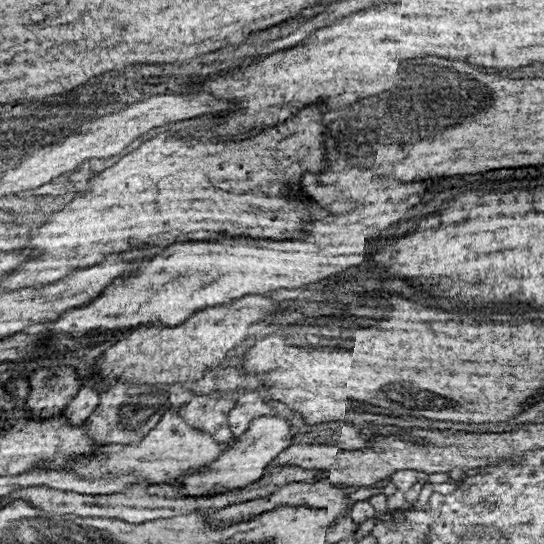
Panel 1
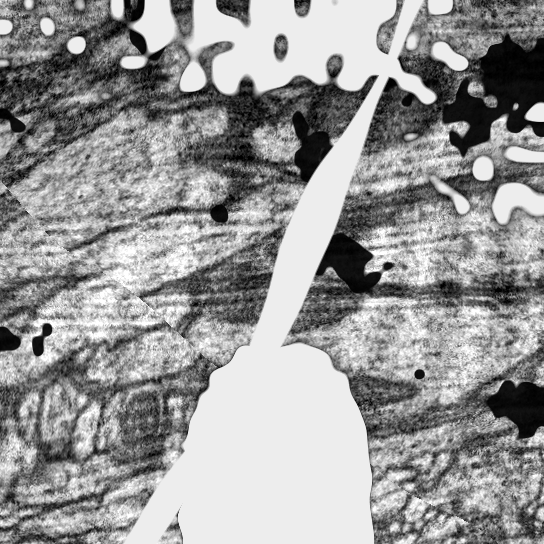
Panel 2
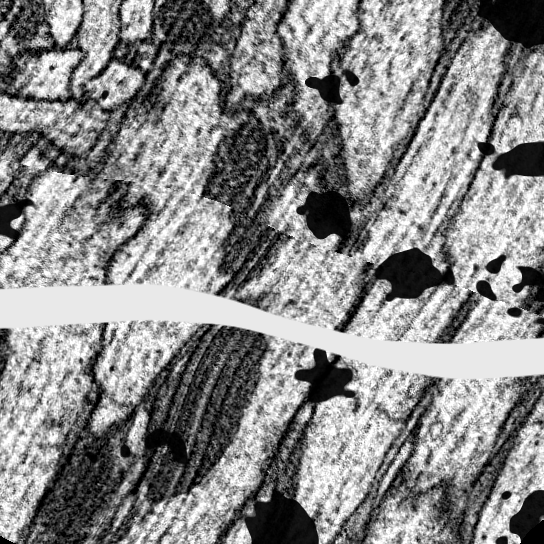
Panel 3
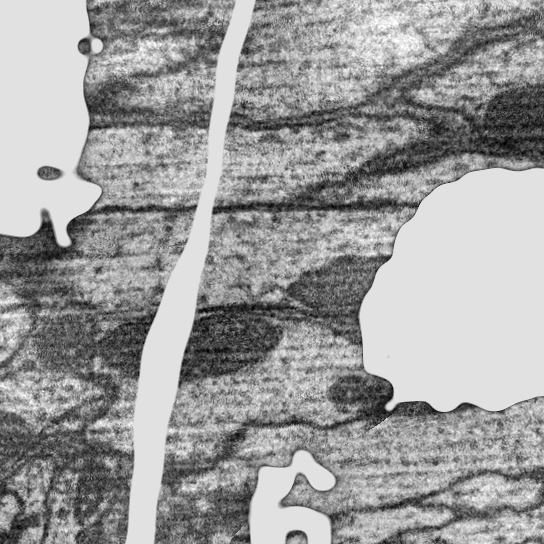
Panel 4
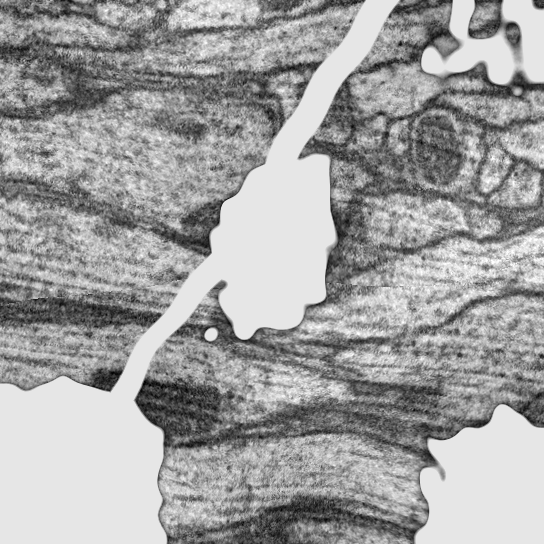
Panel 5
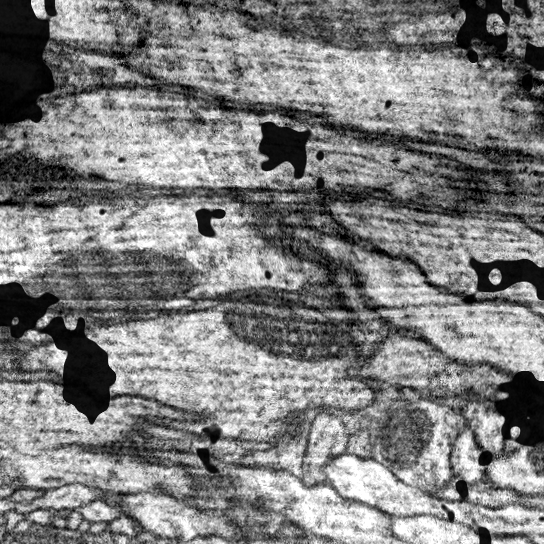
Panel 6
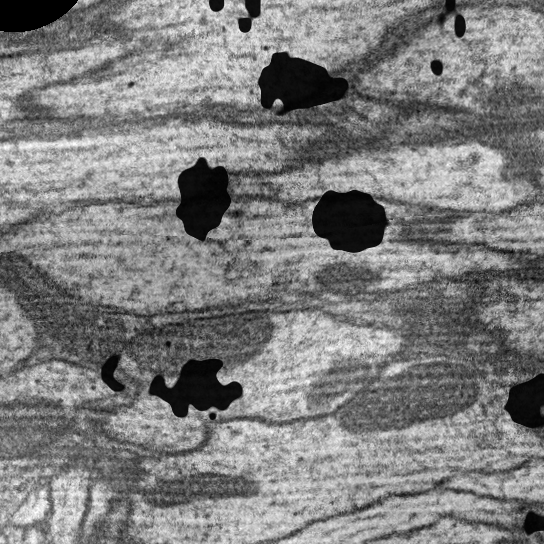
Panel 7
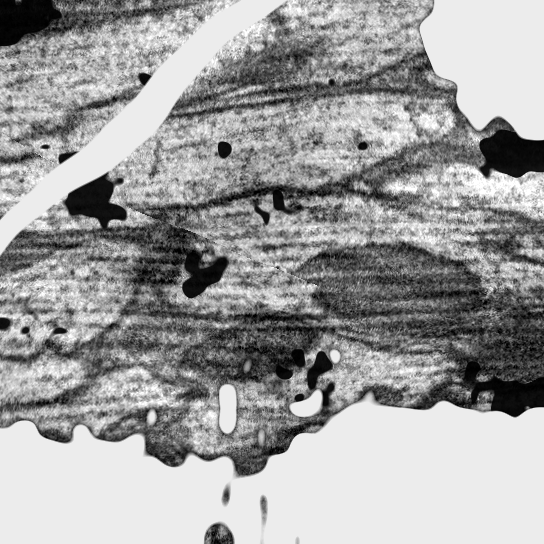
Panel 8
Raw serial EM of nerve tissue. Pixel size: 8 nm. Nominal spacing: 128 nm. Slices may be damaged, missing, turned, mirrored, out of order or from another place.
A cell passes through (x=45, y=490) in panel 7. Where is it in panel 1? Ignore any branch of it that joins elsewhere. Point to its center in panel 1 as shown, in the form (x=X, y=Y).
(x=83, y=406)

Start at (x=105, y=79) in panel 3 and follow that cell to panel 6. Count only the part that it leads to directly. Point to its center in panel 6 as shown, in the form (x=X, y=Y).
(x=328, y=439)

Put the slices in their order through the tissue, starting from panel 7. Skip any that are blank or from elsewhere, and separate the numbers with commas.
7, 4, 8, 3, 6, 5, 2, 1

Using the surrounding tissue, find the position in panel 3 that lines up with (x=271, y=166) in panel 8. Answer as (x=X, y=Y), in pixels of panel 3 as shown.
(x=380, y=327)

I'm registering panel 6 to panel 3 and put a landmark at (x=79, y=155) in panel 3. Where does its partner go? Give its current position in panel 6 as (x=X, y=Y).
(x=257, y=462)

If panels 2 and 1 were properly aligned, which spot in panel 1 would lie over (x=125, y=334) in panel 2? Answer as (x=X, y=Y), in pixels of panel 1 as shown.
(x=122, y=347)

